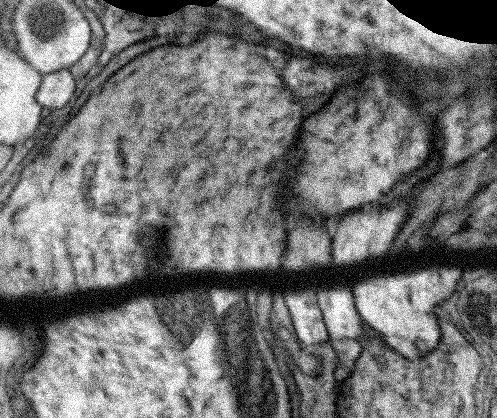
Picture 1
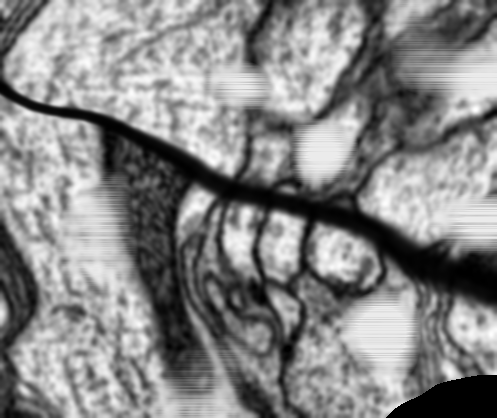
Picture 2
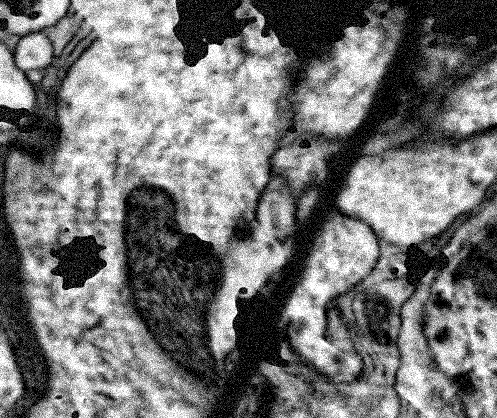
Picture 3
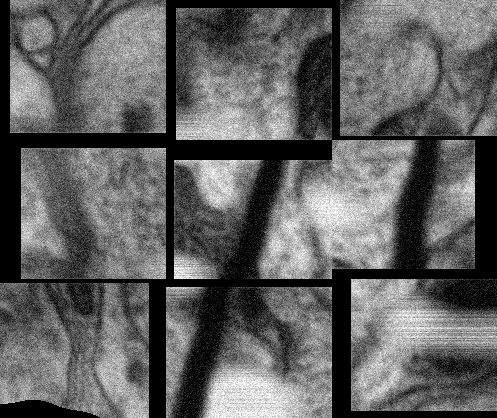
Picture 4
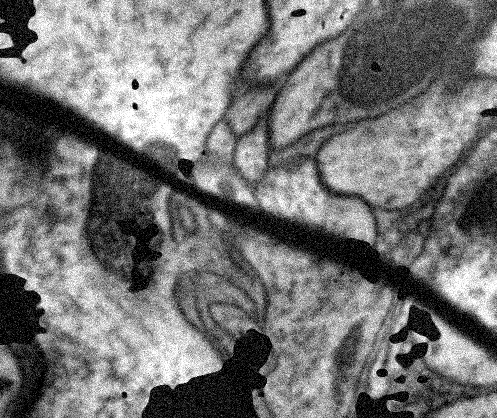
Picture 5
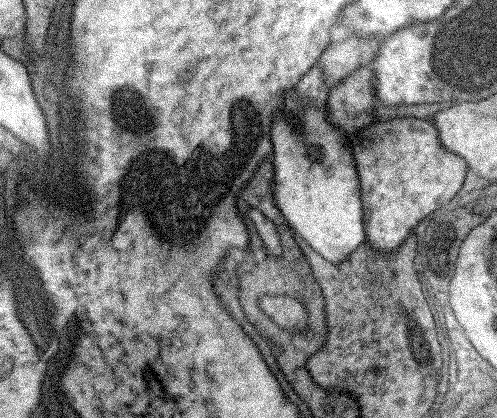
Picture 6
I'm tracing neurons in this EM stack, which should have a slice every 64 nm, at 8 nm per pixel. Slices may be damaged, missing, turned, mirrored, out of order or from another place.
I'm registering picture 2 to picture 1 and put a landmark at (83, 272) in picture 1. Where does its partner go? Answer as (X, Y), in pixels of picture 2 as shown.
(57, 140)

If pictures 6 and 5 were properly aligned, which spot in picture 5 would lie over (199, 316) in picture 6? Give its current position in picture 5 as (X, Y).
(168, 331)

